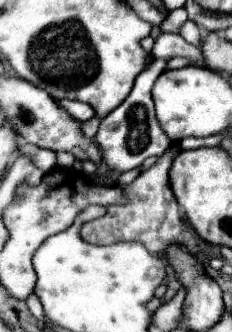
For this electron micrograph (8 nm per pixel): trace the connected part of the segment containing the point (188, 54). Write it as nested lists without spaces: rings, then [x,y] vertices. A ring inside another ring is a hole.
[[[166,32],[160,34],[160,38],[156,40],[156,44],[152,48],[152,56],[154,58],[164,58],[164,60],[170,60],[170,58],[176,58],[176,56],[184,56],[184,58],[192,60],[194,66],[204,66],[200,48],[188,44],[178,34],[166,34]]]

